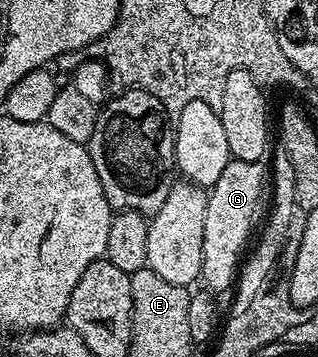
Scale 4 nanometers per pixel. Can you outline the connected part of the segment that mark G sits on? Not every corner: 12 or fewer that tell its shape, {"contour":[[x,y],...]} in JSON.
{"contour":[[232,159],[209,186],[200,281],[235,284],[268,169]]}

